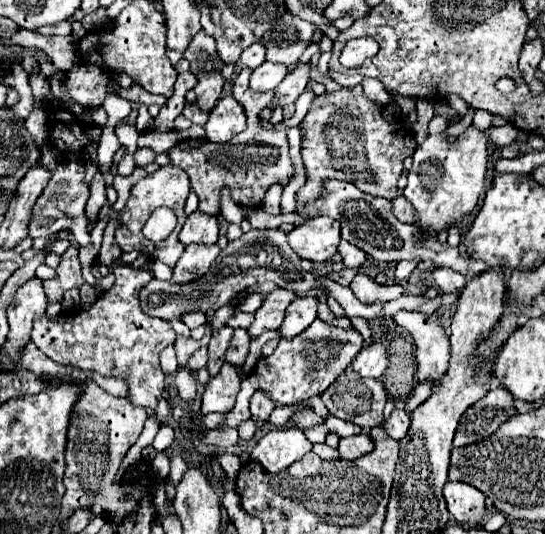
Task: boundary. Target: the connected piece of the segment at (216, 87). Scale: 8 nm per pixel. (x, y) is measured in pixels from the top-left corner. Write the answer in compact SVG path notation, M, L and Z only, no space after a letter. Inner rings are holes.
M201 31L189 43L189 49L183 57L191 61L191 73L195 73L195 77L199 79L199 83L193 89L197 93L197 107L203 113L209 113L221 97L223 89L223 61L217 57L215 39Z

